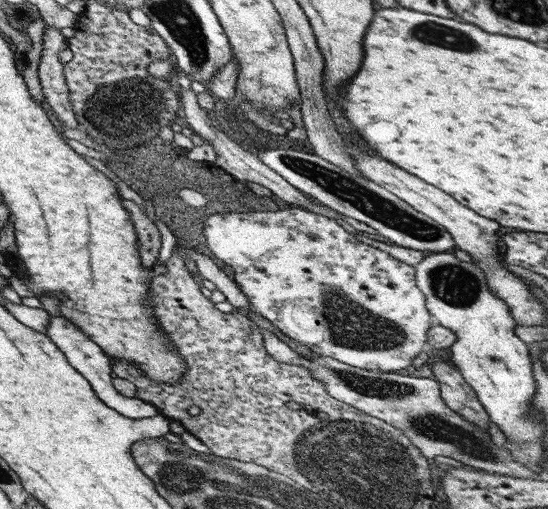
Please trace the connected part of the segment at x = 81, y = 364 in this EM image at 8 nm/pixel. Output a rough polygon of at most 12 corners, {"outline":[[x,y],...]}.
{"outline":[[50,316],[45,334],[104,405],[130,419],[157,414],[120,395],[112,359],[78,327]]}

